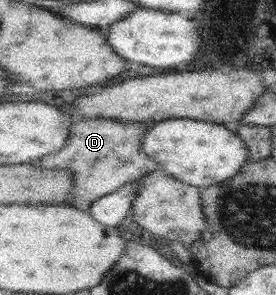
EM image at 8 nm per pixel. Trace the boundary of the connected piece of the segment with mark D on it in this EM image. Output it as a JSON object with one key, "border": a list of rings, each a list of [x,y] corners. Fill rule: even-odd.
{"border":[[[80,119],[73,123],[71,138],[59,152],[48,154],[36,164],[45,169],[66,169],[75,173],[75,190],[69,204],[80,210],[88,210],[100,197],[119,191],[130,183],[163,166],[143,149],[143,138],[150,124],[125,123],[116,119]]]}

